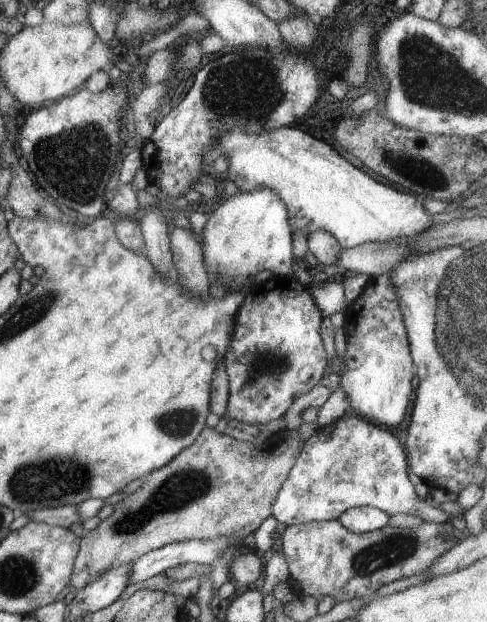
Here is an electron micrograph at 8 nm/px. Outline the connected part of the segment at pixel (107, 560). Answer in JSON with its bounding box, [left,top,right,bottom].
[68,427,304,595]

